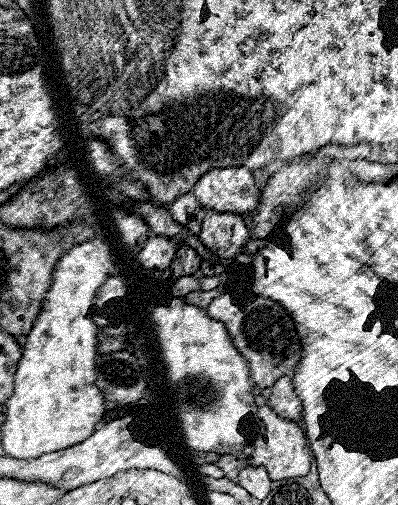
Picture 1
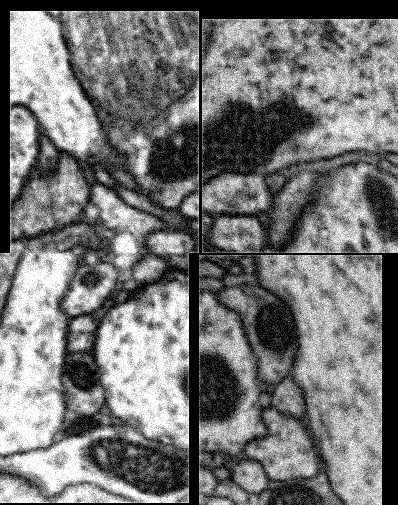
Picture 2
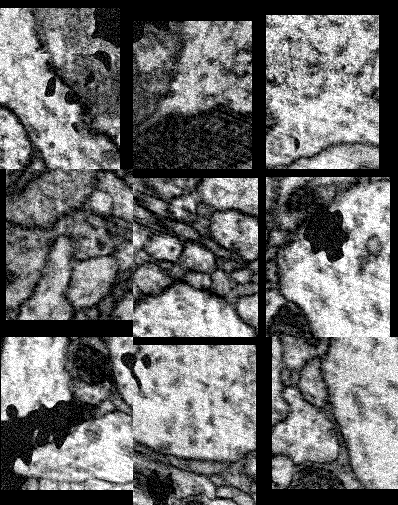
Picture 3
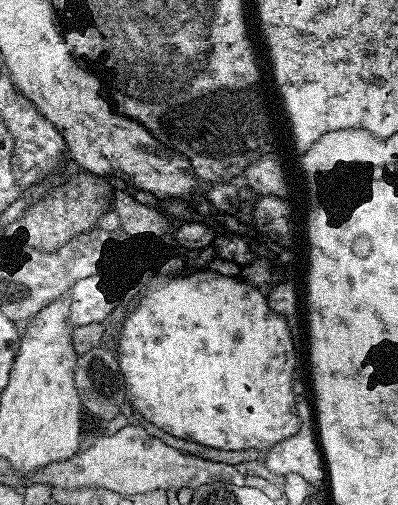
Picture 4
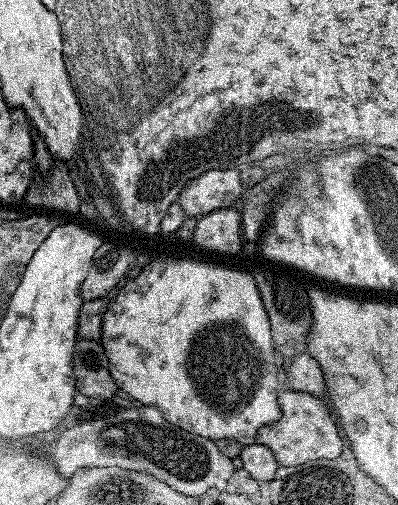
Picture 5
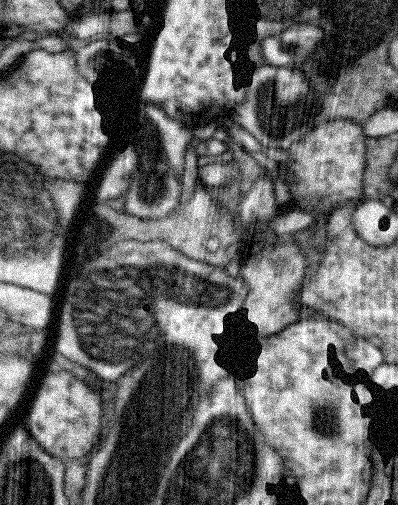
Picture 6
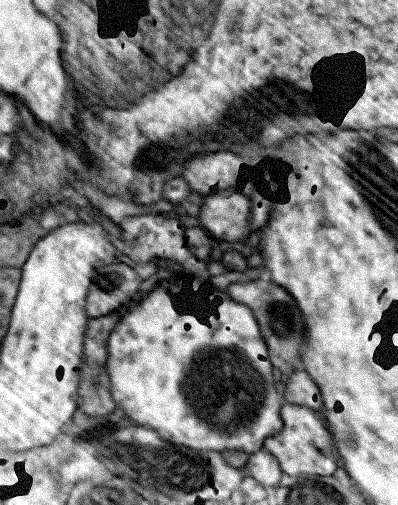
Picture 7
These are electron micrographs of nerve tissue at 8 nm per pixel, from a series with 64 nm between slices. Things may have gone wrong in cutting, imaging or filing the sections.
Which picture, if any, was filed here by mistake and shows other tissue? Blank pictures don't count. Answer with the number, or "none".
6

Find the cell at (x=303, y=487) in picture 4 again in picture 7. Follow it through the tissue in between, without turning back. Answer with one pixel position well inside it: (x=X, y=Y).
(x=263, y=467)

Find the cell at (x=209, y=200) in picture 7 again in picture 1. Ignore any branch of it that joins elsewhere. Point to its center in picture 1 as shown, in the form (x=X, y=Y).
(x=226, y=236)

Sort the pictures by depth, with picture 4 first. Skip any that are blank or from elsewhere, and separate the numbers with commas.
4, 3, 1, 2, 5, 7

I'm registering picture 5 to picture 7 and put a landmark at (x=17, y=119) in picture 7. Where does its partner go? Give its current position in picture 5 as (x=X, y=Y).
(x=28, y=142)

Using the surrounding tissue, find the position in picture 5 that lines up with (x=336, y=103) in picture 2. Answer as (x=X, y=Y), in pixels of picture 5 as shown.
(x=334, y=104)

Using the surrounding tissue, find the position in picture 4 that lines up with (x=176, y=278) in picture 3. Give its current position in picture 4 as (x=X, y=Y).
(x=203, y=266)

